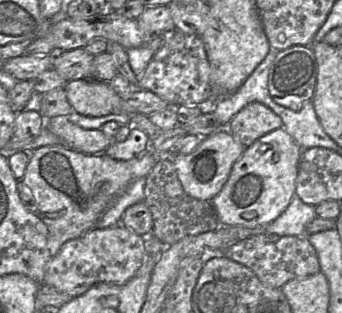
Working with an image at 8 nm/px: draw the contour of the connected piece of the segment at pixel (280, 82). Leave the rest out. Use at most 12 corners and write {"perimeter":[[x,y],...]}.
{"perimeter":[[294,45],[273,61],[268,90],[298,111],[312,100],[313,46]]}

